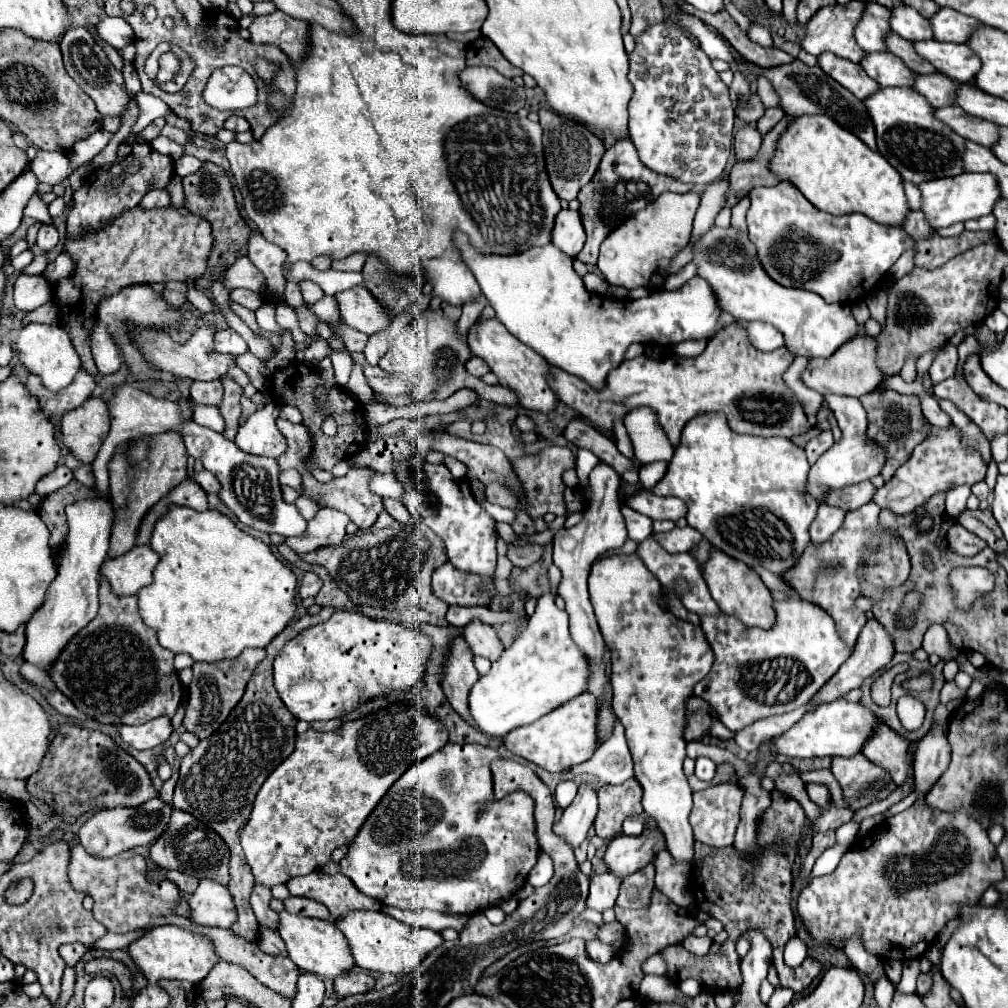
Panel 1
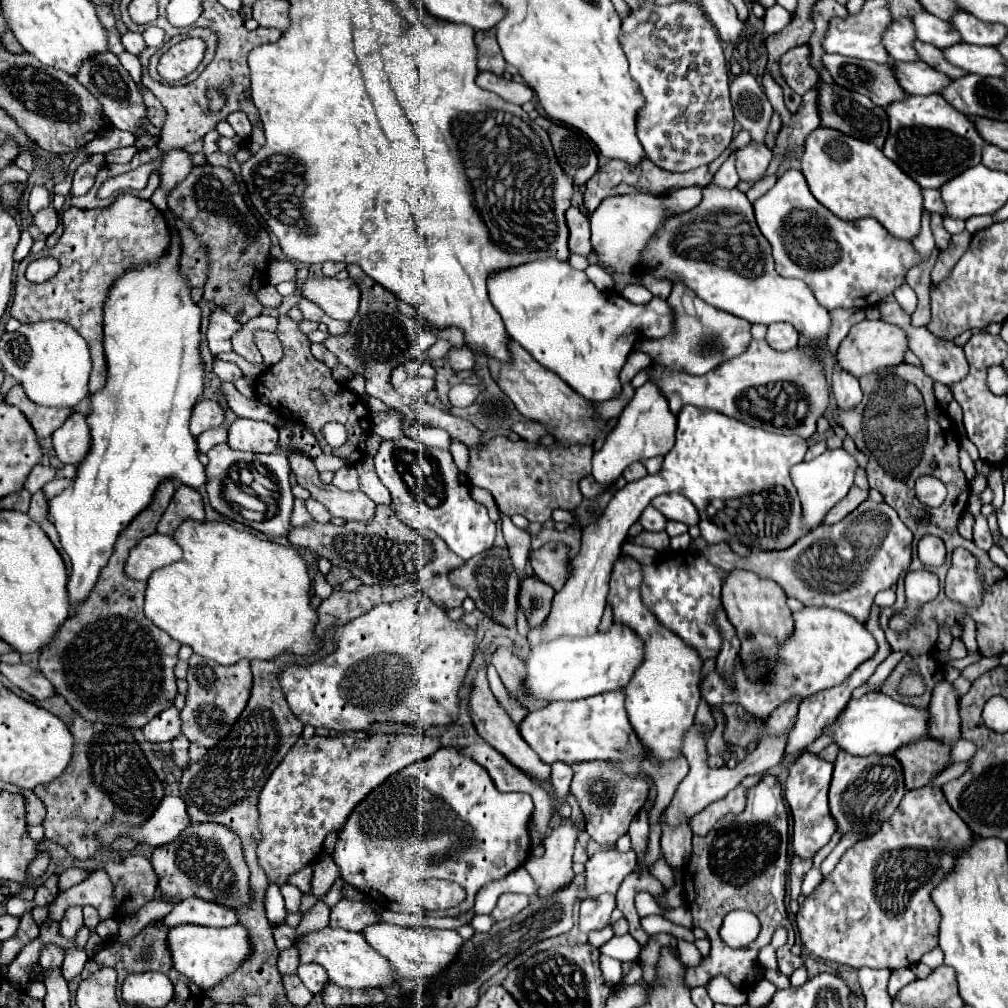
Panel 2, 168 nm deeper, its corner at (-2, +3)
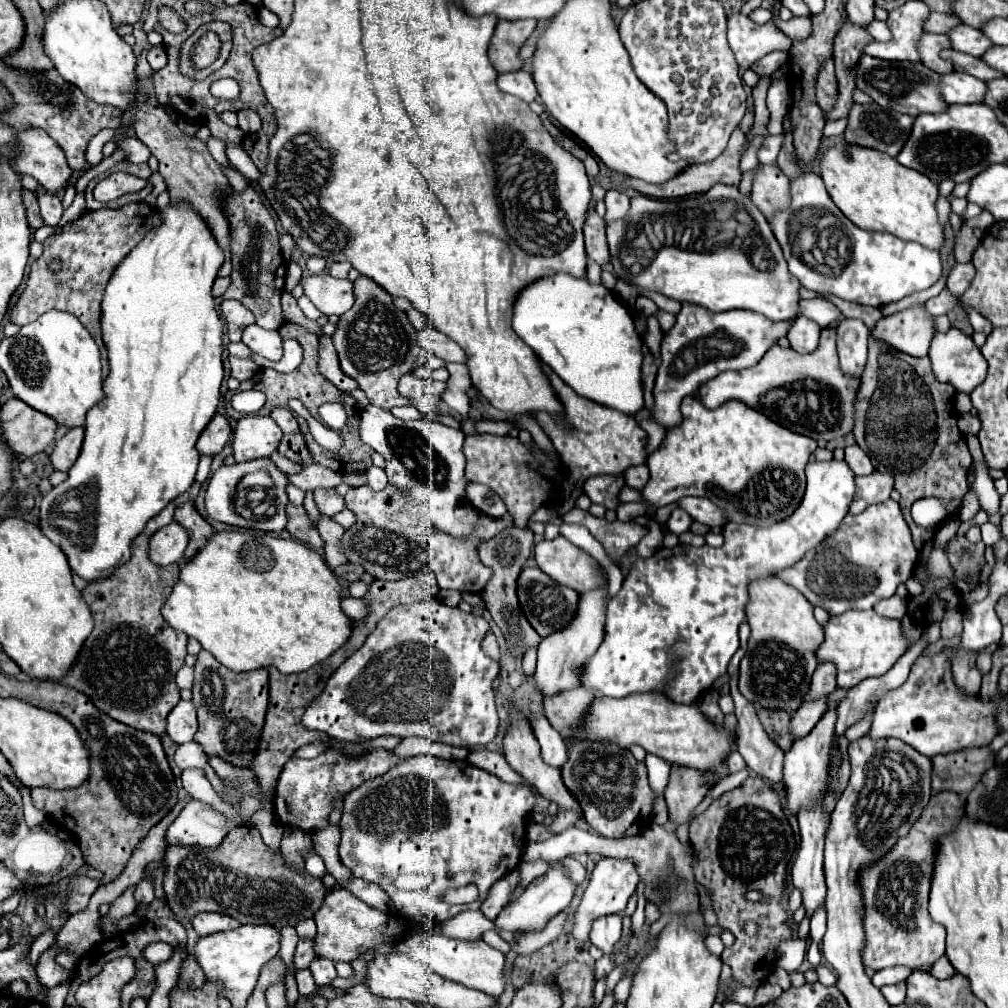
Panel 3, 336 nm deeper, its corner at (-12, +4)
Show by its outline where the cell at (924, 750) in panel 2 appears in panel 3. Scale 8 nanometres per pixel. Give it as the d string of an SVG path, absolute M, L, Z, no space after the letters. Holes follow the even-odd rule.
M974 747L934 755L932 763L934 763L932 775L934 791L952 789L960 795L966 795L978 783L982 771L994 765L994 753L988 747Z

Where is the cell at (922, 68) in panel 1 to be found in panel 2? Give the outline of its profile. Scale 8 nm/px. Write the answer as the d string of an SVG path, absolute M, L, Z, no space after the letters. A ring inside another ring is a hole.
M916 40L914 46L916 46L916 52L920 54L920 60L924 60L926 64L930 64L932 68L936 68L936 70L948 74L948 76L954 78L954 80L966 76L966 72L964 72L962 68L956 68L954 64L950 64L950 62L944 58L944 52L938 50L938 48L934 48L932 44L924 44L924 42Z

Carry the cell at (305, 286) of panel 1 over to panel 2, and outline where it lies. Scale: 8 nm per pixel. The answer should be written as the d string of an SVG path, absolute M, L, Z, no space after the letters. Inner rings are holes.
M274 260L270 262L270 268L268 268L268 274L270 274L270 282L276 286L284 280L294 280L294 274L296 274L296 268L290 260Z

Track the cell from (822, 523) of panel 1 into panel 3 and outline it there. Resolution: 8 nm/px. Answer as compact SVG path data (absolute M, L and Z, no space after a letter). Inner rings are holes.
M874 471L872 475L856 477L856 495L850 505L850 513L862 513L868 505L882 503L890 497L890 491L894 489L894 479L888 473Z

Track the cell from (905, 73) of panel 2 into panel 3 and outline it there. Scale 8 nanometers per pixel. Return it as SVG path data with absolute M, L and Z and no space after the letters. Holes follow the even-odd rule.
M946 73L940 75L940 95L942 99L950 105L950 103L980 103L984 93L986 93L986 83L966 75L966 73Z

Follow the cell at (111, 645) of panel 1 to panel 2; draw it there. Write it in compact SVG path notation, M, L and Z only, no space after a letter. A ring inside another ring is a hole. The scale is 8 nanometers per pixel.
M174 482L160 484L152 506L148 510L144 510L142 514L138 514L130 522L130 526L120 532L116 546L114 546L114 554L112 554L108 566L102 568L100 578L96 582L96 586L92 588L90 596L76 608L74 616L70 616L64 622L64 626L56 634L54 642L40 652L38 670L52 682L56 694L64 696L68 700L68 704L86 720L116 724L116 726L124 726L124 728L142 728L156 714L160 714L162 710L166 710L174 704L174 696L176 696L174 664L178 662L180 644L176 640L172 640L164 630L154 626L154 622L150 622L144 616L146 582L134 580L134 578L126 576L126 572L124 572L124 562L128 558L130 548L134 548L144 536L156 532L156 524L158 524L160 516L164 514L164 510L168 508L174 492L176 492Z

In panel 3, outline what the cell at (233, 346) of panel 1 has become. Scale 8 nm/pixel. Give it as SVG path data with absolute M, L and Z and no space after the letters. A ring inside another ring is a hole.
M222 301L220 305L226 329L228 329L228 339L230 341L242 341L242 331L244 327L254 323L254 315L238 301Z

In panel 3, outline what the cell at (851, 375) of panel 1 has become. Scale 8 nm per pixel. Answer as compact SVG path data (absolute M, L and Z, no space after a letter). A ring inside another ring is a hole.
M918 305L882 317L870 333L874 339L886 341L886 345L894 347L896 351L912 357L926 357L936 329L932 325L932 317L924 311L924 307Z

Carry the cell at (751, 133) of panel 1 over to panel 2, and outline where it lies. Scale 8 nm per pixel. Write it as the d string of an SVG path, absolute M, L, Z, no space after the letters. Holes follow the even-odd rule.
M748 144L736 152L736 170L742 182L756 184L764 178L772 152L764 144Z

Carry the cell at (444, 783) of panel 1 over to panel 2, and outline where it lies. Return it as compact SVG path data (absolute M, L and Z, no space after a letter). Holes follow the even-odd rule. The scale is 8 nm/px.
M440 748L432 756L392 774L352 810L346 826L338 832L338 842L334 846L332 858L338 864L346 884L364 892L382 908L392 912L410 912L412 906L404 904L402 896L406 892L406 886L412 882L418 882L422 878L444 878L456 882L464 886L468 896L460 906L444 910L442 914L458 916L472 910L476 892L484 884L516 870L530 856L528 822L532 818L532 812L534 804L528 794L498 792L492 784L492 778L480 764L468 760L466 756L460 756L456 748Z

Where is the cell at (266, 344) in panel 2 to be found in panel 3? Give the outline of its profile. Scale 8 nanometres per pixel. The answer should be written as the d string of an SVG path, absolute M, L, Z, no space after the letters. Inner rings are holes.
M284 339L284 355L280 361L267 361L259 355L252 355L252 359L259 368L276 369L280 373L292 373L302 363L302 347L294 339Z

